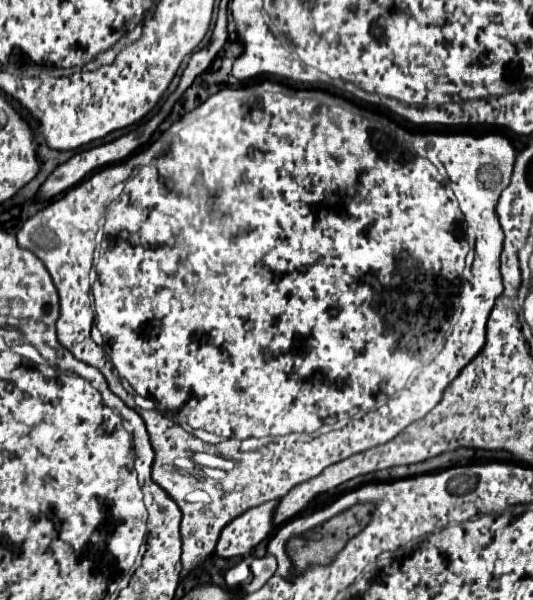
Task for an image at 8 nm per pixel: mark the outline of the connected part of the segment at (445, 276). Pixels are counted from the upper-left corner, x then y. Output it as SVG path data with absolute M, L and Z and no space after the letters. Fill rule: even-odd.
M263 81L263 82L260 82L260 83L256 83L256 84L254 84L254 85L252 85L252 86L247 86L247 87L244 87L244 88L242 88L242 87L239 87L239 88L232 88L232 87L230 87L230 86L226 86L226 87L224 87L224 88L222 88L222 89L221 89L221 90L219 90L219 91L218 91L218 92L217 92L217 94L213 94L213 96L211 96L211 98L209 98L209 100L207 100L207 102L203 102L203 104L201 104L201 106L198 106L198 107L197 107L197 108L195 108L195 109L194 109L194 110L192 110L192 111L191 111L191 112L189 112L189 113L186 113L186 114L185 114L185 115L184 115L184 116L183 116L183 117L182 117L182 118L181 118L181 119L179 119L179 120L178 120L178 121L177 121L177 122L175 122L175 123L174 123L174 124L173 124L173 125L172 125L172 126L171 126L171 127L170 127L170 128L169 128L169 129L168 129L168 130L166 130L166 131L165 131L165 132L163 132L163 133L162 133L162 134L161 134L161 136L160 136L160 137L159 137L159 138L158 138L158 139L157 139L157 140L156 140L156 141L154 141L154 142L153 142L153 143L152 143L152 144L151 144L151 145L150 145L150 144L149 144L149 145L148 145L148 146L147 146L147 147L145 147L145 148L144 148L144 149L143 149L143 150L141 150L141 151L140 151L140 152L139 152L139 154L136 154L136 155L133 155L133 156L131 156L131 157L129 157L129 158L127 158L127 159L126 159L126 160L124 160L124 161L122 161L122 162L119 162L119 163L117 163L117 164L113 164L113 166L107 166L107 168L103 168L103 170L97 170L97 172L95 172L95 174L93 174L93 176L91 176L91 178L87 178L87 180L83 180L83 182L79 182L79 184L77 184L77 186L73 186L73 188L71 188L71 190L67 190L67 192L65 192L65 194L63 194L63 196L61 196L61 198L57 198L57 200L55 200L55 202L51 202L51 204L49 204L49 206L45 206L45 208L43 208L43 210L39 210L39 212L37 212L37 214L35 214L35 216L31 216L31 218L29 218L29 220L27 220L27 222L25 222L25 224L23 224L23 226L21 226L21 230L19 230L19 232L17 232L17 242L19 242L19 246L21 246L21 248L27 248L27 250L31 250L31 252L33 252L33 254L35 254L35 256L39 256L39 258L41 258L41 262L43 262L43 264L45 264L45 268L47 268L47 270L49 270L49 274L51 274L51 278L53 278L53 284L55 284L55 286L57 286L57 292L59 292L59 302L61 302L61 316L59 316L59 320L57 320L57 326L59 326L59 332L57 332L57 338L59 338L59 342L61 342L61 344L63 344L63 346L65 346L65 348L67 348L67 350L69 350L69 352L71 352L71 354L73 354L73 356L75 356L75 358L77 358L77 360L81 360L81 362L87 362L87 364L91 364L91 366L95 366L95 368L97 368L97 370L101 370L101 374L103 374L103 376L105 376L105 380L107 380L107 382L109 382L109 388L111 388L111 392L113 392L113 394L117 394L117 396L119 396L119 398L121 398L121 400L123 400L123 402L125 402L125 404L127 404L127 406L129 406L129 408L135 408L135 410L137 410L137 412L139 412L139 416L141 416L141 418L143 418L143 420L145 420L145 426L147 426L147 432L149 432L149 440L151 440L151 446L153 446L153 450L155 450L155 460L153 460L153 468L151 468L151 476L153 476L153 480L155 480L155 482L157 482L157 484L159 484L159 486L161 486L161 488L163 488L163 490L167 490L167 494L169 494L169 496L171 496L171 498L173 498L173 500L175 500L175 502L177 502L177 506L179 506L179 508L181 508L181 512L183 512L183 520L181 520L181 540L183 540L183 556L181 556L181 562L183 562L183 572L181 572L181 578L185 578L185 576L187 576L187 574L189 574L189 572L191 572L191 570L195 570L195 568L197 568L197 566L199 566L199 564L201 564L201 562L203 562L203 560L205 560L205 558L207 558L207 556L209 556L209 554L213 554L213 552L215 552L215 544L217 544L217 538L219 538L219 532L221 532L221 530L223 530L223 526L225 526L225 524L227 524L227 522L231 522L231 520L233 520L233 518L235 518L235 516L237 516L237 514L243 514L243 512L245 512L245 510L247 510L247 508L253 508L253 506L259 506L259 504L263 504L263 502L269 502L269 500L275 500L275 498L281 498L281 496L285 496L285 494L287 494L287 492L289 492L289 490L291 490L291 488L293 488L293 486L297 486L297 484L301 484L301 482L305 482L305 480L309 480L309 478L313 478L313 476L315 476L315 474L319 474L319 472L321 472L321 470L325 470L325 468L327 468L327 466L331 466L331 464L333 464L333 462L339 462L339 460L343 460L343 458L349 458L349 456L353 456L353 454L359 454L359 452L365 452L365 450L369 450L369 448L375 448L375 446L379 446L379 444L385 444L385 442L389 442L389 440L391 440L391 438L395 438L395 436L397 436L397 434L399 434L399 432L401 432L401 430L403 430L403 428L405 428L405 426L409 426L409 424L411 424L411 422L415 422L415 420L419 420L419 418L423 418L423 416L425 416L425 414L427 414L427 412L429 412L429 410L431 410L431 408L433 408L433 406L435 406L435 404L437 404L437 402L439 402L439 400L441 400L441 394L443 394L443 390L445 390L445 388L447 388L447 384L449 384L449 382L451 382L451 380L453 380L453 378L457 378L457 374L459 374L459 370L461 370L461 368L463 368L463 366L467 366L467 364L469 364L469 362L471 362L471 360L473 360L473 358L475 358L475 356L477 356L477 354L479 354L479 350L481 350L481 348L483 348L483 344L485 344L485 322L487 322L487 318L489 318L489 312L491 312L491 308L493 308L493 306L495 306L495 300L497 300L497 298L499 298L499 296L501 296L501 292L503 292L503 280L501 280L501 272L499 272L499 256L501 256L501 250L503 250L503 230L501 230L501 226L499 226L499 216L497 216L497 214L495 214L495 210L497 210L497 202L499 202L499 194L501 194L501 192L503 192L503 190L505 190L505 188L507 188L507 184L509 184L509 178L511 178L511 170L513 170L513 162L515 162L515 156L517 156L517 152L515 152L515 148L513 148L513 146L511 146L511 142L509 142L509 140L508 140L508 139L507 139L507 138L505 138L505 136L503 136L503 134L487 134L487 136L473 136L473 135L471 135L471 134L464 134L464 133L460 133L460 134L459 134L459 133L457 133L457 134L426 134L426 135L425 135L425 134L421 134L421 133L413 133L413 132L410 132L410 131L408 131L408 130L406 130L406 143L404 143L404 144L399 144L399 142L397 142L397 140L395 140L395 138L391 138L391 136L387 136L387 134L385 134L385 132L383 132L383 130L377 130L377 128L375 128L375 122L371 122L371 120L367 120L367 118L364 118L364 117L365 117L365 112L363 112L363 110L362 110L362 109L361 109L361 108L360 108L360 107L358 107L358 106L357 106L357 105L355 105L355 104L353 104L353 103L351 103L351 102L349 102L349 101L347 101L347 100L344 100L344 99L342 99L342 98L340 98L340 97L336 97L336 96L334 96L334 95L332 95L332 94L329 94L329 93L327 93L327 92L325 92L325 91L318 91L318 90L316 90L316 89L314 89L314 90L301 90L301 89L299 89L299 90L295 90L295 89L291 89L291 88L288 88L288 87L285 87L285 86L282 86L282 85L280 85L280 84L278 84L278 83L275 83L275 82L271 82L271 81ZM105 352L107 352L107 354L109 354L109 358L111 358L111 362L113 362L113 366L115 366L115 368L117 368L117 372L119 372L119 376L121 376L121 378L125 378L125 380L129 380L129 384L131 384L131 386L133 386L133 390L135 390L135 392L137 392L137 394L141 394L141 396L147 396L147 398L151 398L151 400L155 400L155 406L157 406L157 410L159 410L159 412L157 412L157 410L143 410L143 408L139 408L139 406L137 406L137 404L135 404L135 398L133 398L133 394L129 394L129 392L127 392L127 390L125 390L125 388L123 388L123 386L121 386L121 382L119 382L119 378L117 378L117 376L115 376L115 374L113 374L113 368L105 368L105 366L107 366L107 356L105 356ZM167 416L169 416L169 418L173 418L173 420L183 420L183 422L185 422L185 424L189 424L189 426L191 426L191 428L205 428L205 430L207 430L207 432L213 432L213 434L219 434L219 436L231 436L231 438L237 438L237 440L243 440L243 438L249 438L249 436L273 436L273 438L269 438L269 444L267 444L267 446L263 446L263 448L259 448L259 450L253 450L253 452L243 452L243 450L239 450L239 442L237 442L237 440L227 440L227 442L221 442L221 444L217 444L217 446L213 446L213 444L205 444L205 442L201 442L201 440L199 440L199 438L195 438L195 436L187 436L187 432L185 432L185 430L183 430L183 428L181 428L181 426L179 426L179 424L177 424L177 422L173 422L173 420L169 420L169 418L167 418ZM193 452L205 452L205 454L217 454L217 458L221 458L221 466L217 466L217 468L207 468L207 466L197 466L197 464L193 464L193 466L191 466L191 462L189 462L189 464L187 464L187 462L181 462L181 460L187 460L187 458L191 458L191 454L193 454Z

